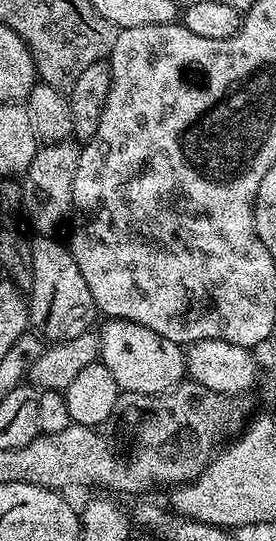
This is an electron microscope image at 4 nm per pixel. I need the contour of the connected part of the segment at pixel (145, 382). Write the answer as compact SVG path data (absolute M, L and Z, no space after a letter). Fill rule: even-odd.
M109 318L105 326L98 330L100 335L99 361L110 368L110 376L125 394L165 394L173 386L185 381L185 351L181 343L166 340L166 336L158 336L150 328L142 324L134 324L130 320Z

